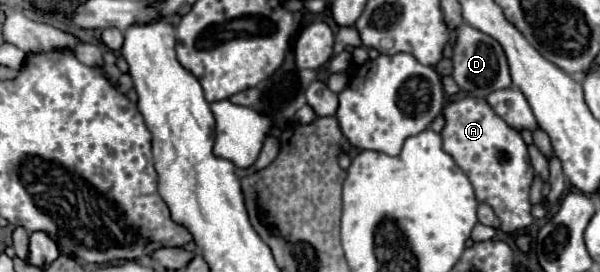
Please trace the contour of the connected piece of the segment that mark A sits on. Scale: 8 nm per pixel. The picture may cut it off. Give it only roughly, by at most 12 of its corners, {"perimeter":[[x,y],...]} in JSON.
{"perimeter":[[485,99],[447,103],[443,149],[505,233],[533,221],[527,145]]}

